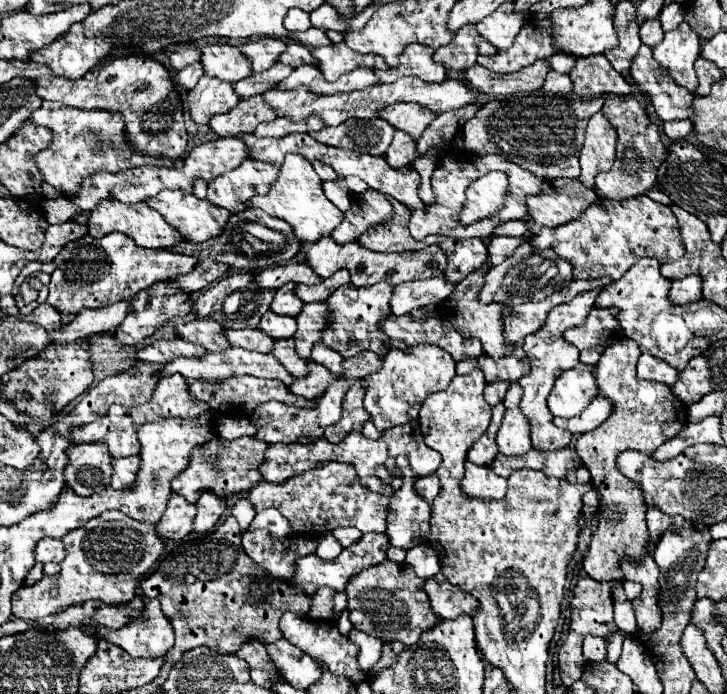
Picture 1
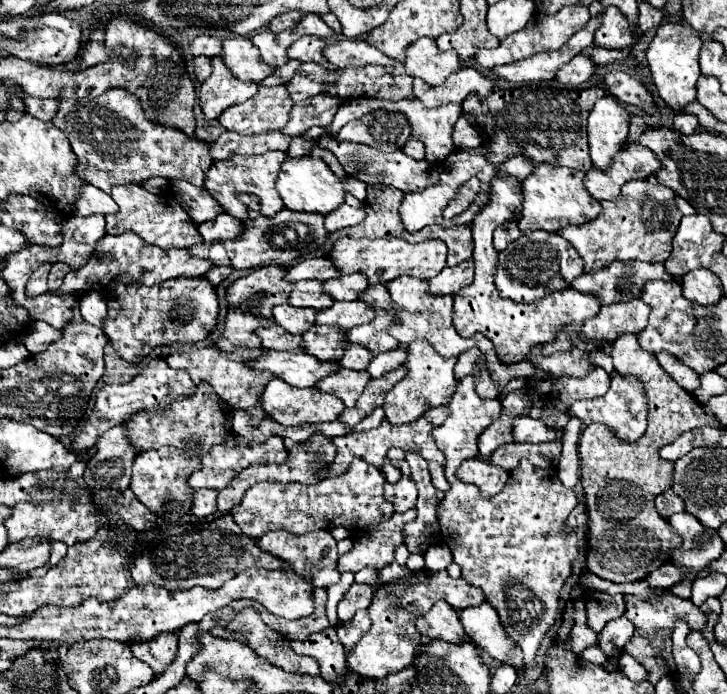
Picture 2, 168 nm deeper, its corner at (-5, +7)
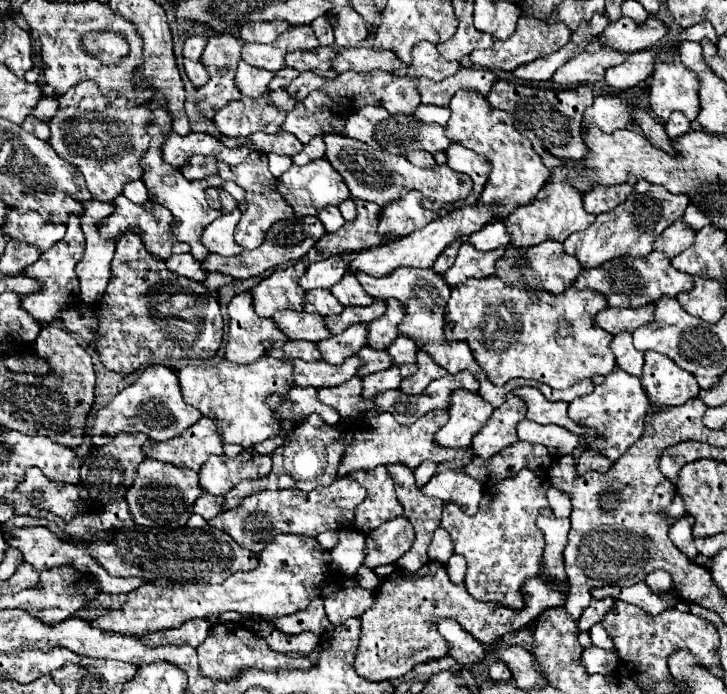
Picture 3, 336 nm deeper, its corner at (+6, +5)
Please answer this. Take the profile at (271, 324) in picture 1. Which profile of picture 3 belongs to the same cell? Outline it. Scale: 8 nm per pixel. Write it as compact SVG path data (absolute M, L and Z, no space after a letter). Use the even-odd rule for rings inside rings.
M281 310L273 314L273 322L289 340L325 340L329 338L329 330L323 322L321 316L317 314L307 314L307 312L297 312L297 310Z

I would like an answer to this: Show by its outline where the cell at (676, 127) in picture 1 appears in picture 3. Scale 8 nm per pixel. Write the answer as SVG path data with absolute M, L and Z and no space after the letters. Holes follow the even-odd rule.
M673 112L671 118L669 118L669 122L665 124L665 130L667 130L669 138L673 140L673 138L679 138L681 134L689 132L689 130L691 130L691 122L685 118L685 114L681 114L681 112Z

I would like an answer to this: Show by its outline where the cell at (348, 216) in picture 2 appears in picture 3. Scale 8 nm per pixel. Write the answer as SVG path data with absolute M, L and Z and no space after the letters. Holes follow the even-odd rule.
M337 206L323 208L323 210L317 214L317 218L323 222L323 226L325 226L325 232L337 232L337 230L343 226L343 222L345 222Z

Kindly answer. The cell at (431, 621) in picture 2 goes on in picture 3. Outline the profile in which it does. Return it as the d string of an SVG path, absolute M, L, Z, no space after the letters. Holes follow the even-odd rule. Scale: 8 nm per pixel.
M435 620L433 622L437 626L437 630L441 632L441 636L447 640L449 644L449 656L455 658L459 664L471 666L471 664L479 664L485 656L485 648L483 644L465 632L455 620Z

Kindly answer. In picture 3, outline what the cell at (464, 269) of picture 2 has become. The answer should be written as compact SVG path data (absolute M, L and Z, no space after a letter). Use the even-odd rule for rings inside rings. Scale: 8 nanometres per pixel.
M463 242L455 264L443 274L443 280L449 288L463 284L467 278L483 278L495 274L495 262L503 256L505 248L497 248L493 252L479 252L469 242Z

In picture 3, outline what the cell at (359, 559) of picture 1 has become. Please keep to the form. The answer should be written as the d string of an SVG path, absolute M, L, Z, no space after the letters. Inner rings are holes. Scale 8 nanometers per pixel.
M397 516L395 520L389 520L385 522L381 528L375 528L373 534L365 534L365 560L363 560L363 566L367 568L377 568L381 564L393 564L401 554L405 554L411 544L413 544L413 538L415 538L415 532L413 532L413 526L409 524L409 520L405 516Z

